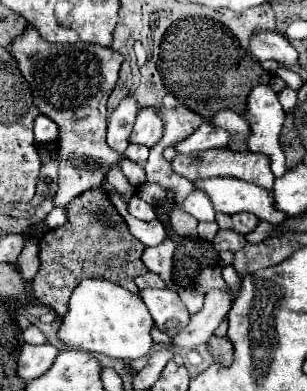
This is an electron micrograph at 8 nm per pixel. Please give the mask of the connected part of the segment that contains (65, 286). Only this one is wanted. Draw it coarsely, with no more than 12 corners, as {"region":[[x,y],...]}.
{"region":[[102,187],[40,239],[36,299],[64,317],[82,279],[138,293],[146,245]]}

